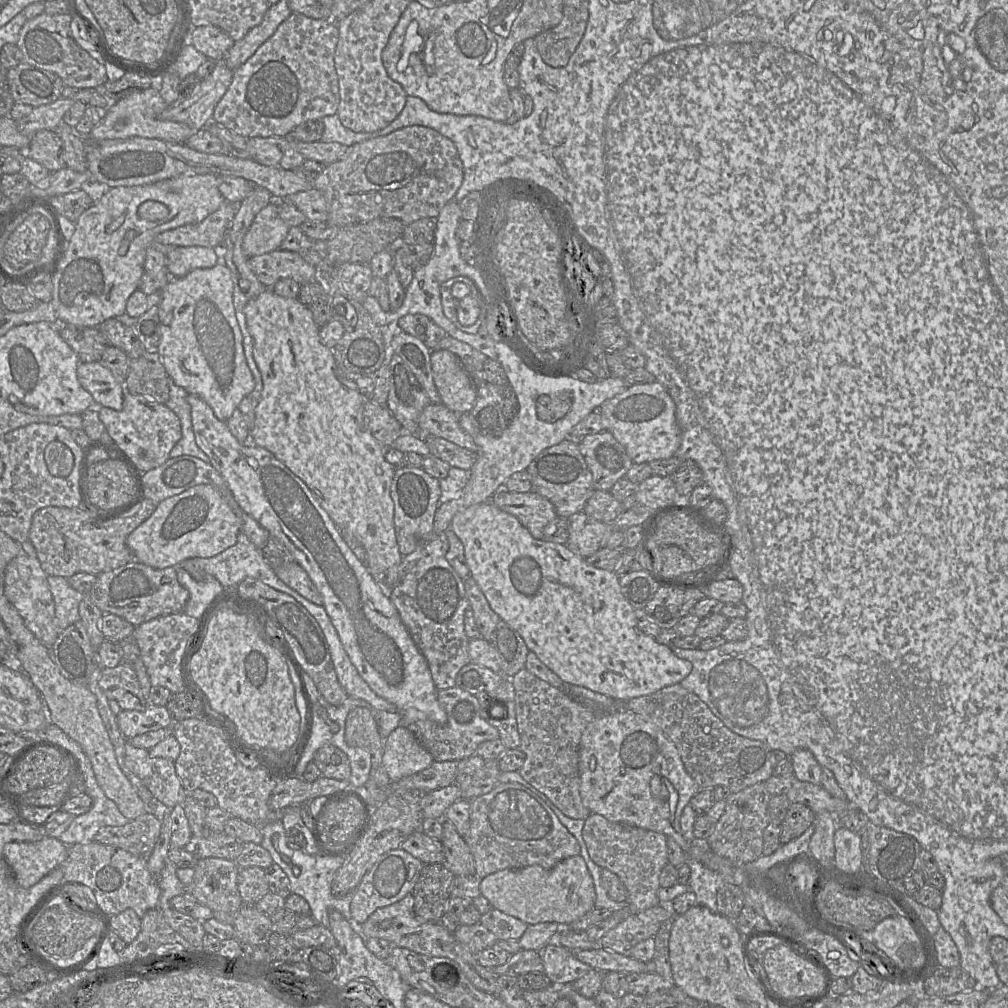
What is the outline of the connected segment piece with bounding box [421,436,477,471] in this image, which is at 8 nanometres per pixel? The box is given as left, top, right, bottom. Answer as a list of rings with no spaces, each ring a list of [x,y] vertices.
[[[438,437],[424,439],[430,455],[447,462],[451,467],[469,471],[477,460],[477,453]]]

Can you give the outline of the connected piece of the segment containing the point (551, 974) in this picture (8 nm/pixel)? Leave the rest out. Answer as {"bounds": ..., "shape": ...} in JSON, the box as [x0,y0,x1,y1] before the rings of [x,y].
{"bounds":[541,942,591,987],"shape":[[[552,942],[541,951],[543,972],[552,981],[552,987],[573,983],[586,974],[591,967],[578,960],[572,951]]]}

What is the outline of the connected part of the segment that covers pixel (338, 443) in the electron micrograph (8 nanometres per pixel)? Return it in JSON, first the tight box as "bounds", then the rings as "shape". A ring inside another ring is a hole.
{"bounds":[244,289,403,581],"shape":[[[266,289],[258,297],[246,304],[244,313],[248,331],[253,339],[253,358],[262,378],[261,398],[255,410],[255,420],[250,430],[250,441],[270,451],[307,485],[322,508],[328,513],[350,549],[360,546],[364,549],[364,564],[377,581],[377,578],[382,578],[387,570],[398,566],[403,559],[396,540],[394,502],[391,497],[391,484],[396,468],[385,459],[386,449],[391,447],[382,446],[366,426],[363,417],[364,400],[356,383],[347,379],[339,370],[333,356],[333,350],[324,346],[320,341],[320,328],[315,324],[311,311],[298,298],[281,297],[276,295],[271,289]]]}

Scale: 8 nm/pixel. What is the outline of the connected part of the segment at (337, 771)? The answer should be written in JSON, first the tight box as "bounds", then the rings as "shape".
{"bounds":[313,744,351,780],"shape":[[[326,744],[319,748],[313,762],[321,771],[322,776],[336,780],[349,780],[351,766],[348,756],[338,747]]]}

